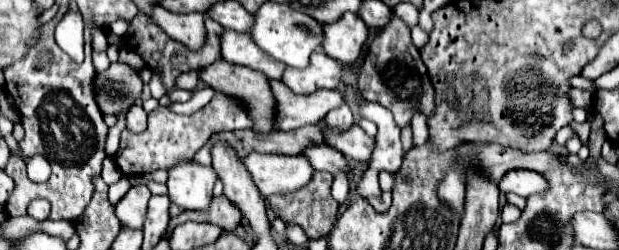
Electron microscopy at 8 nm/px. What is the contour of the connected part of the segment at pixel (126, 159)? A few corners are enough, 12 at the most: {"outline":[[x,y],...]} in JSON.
{"outline":[[215,91],[193,115],[157,107],[143,133],[121,133],[123,175],[169,169],[213,133],[251,129],[245,107]]}

